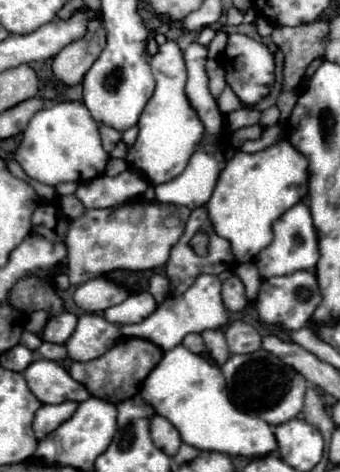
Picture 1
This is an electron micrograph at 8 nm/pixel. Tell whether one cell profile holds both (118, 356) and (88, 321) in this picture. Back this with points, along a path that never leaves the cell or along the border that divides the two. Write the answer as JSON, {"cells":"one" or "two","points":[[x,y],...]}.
{"cells":"two","points":[[74,362],[87,362],[101,357],[102,354],[112,349],[122,336]]}

